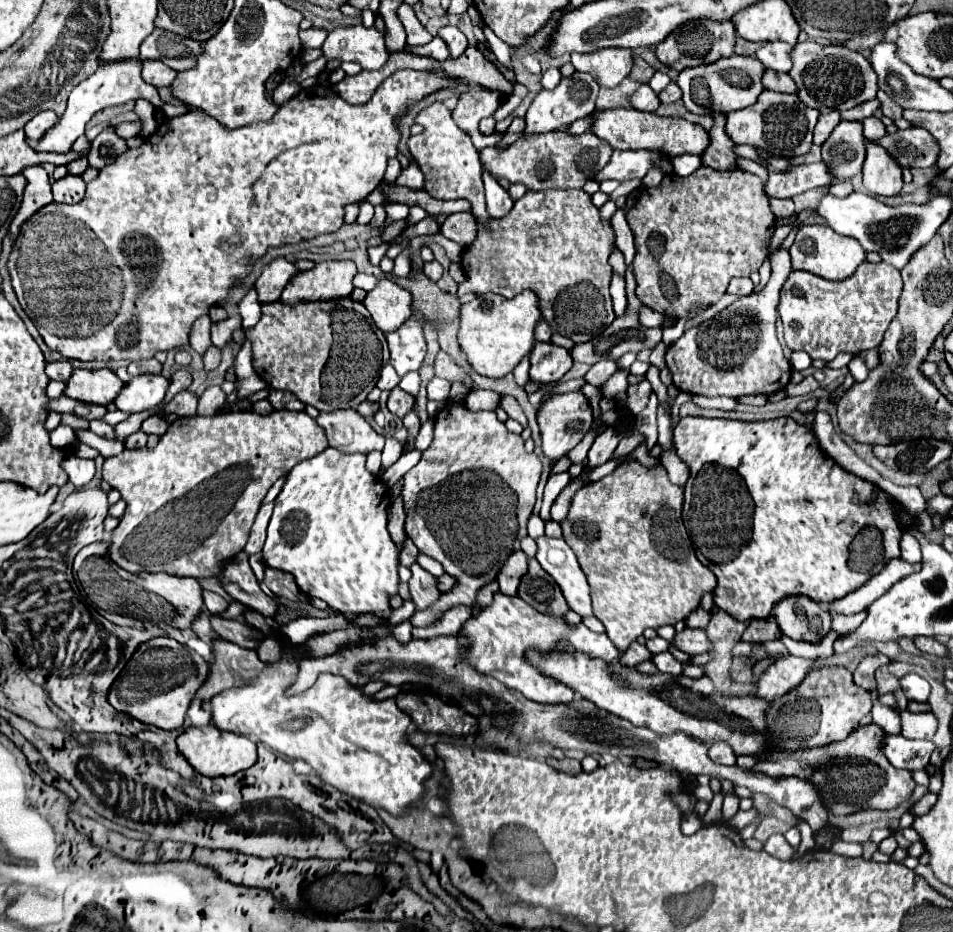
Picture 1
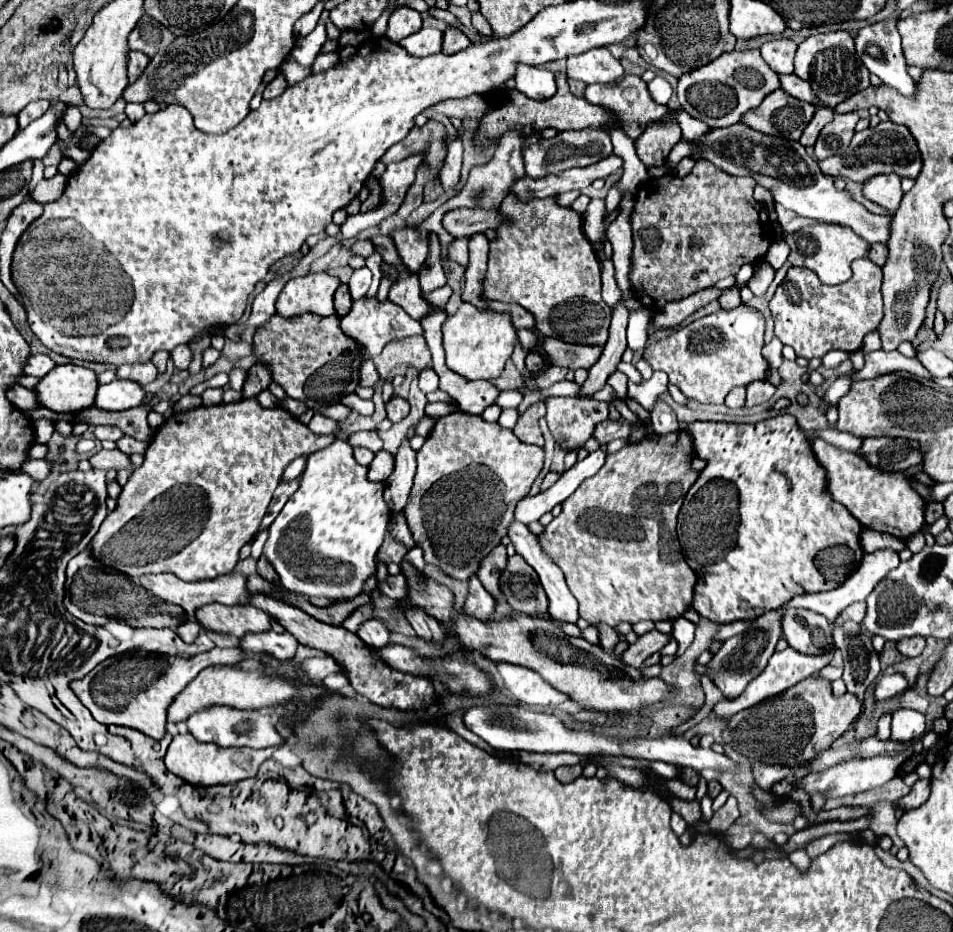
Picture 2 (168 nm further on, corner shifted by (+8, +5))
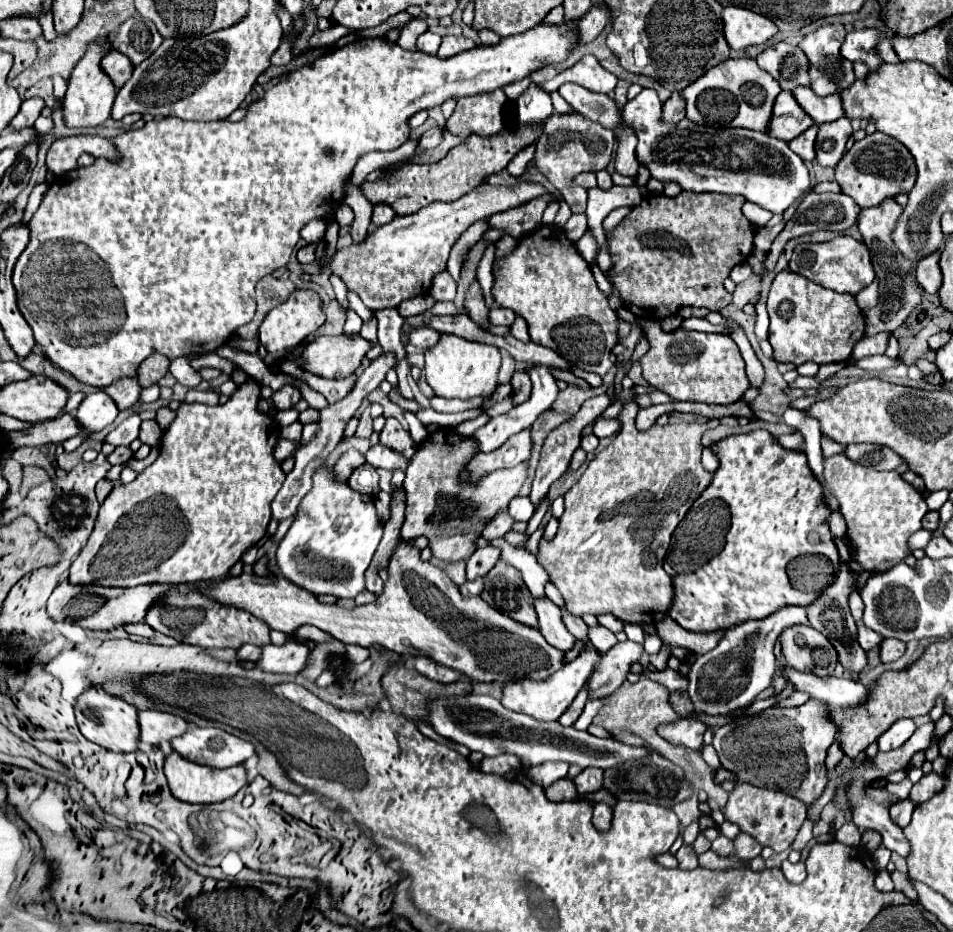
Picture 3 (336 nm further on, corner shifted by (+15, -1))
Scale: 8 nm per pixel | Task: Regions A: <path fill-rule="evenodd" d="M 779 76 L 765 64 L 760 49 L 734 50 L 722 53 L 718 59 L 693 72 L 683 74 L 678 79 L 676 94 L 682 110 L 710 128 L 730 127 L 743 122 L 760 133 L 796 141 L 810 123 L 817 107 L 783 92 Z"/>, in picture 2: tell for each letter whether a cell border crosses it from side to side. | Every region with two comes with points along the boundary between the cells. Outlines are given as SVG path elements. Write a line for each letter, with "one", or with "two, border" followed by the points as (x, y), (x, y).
A: two, border (779, 88), (769, 92), (760, 104), (751, 108), (741, 118), (742, 121)

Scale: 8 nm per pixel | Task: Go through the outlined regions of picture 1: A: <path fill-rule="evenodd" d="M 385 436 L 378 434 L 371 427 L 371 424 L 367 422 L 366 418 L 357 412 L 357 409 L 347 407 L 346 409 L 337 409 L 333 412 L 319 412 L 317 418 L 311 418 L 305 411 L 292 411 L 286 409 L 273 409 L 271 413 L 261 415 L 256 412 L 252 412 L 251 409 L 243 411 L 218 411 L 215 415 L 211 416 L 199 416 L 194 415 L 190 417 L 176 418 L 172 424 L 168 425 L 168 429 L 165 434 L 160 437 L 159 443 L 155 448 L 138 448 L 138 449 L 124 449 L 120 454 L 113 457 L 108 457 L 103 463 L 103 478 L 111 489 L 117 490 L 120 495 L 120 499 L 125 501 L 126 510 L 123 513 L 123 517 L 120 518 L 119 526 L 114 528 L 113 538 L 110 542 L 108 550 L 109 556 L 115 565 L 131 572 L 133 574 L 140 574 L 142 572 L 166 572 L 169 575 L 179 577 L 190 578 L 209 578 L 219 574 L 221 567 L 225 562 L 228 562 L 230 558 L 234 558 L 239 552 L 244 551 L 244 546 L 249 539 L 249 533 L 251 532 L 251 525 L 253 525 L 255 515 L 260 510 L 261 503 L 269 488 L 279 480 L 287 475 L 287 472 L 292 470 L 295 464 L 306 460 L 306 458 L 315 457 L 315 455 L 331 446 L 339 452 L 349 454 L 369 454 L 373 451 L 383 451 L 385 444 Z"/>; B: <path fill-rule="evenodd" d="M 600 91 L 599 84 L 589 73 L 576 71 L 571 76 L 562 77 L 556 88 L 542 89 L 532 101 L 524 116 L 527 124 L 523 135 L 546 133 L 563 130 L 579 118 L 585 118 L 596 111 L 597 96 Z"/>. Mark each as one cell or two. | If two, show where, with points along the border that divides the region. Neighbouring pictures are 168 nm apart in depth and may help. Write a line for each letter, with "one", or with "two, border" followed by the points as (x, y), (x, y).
A: two, border (316, 419), (324, 429), (328, 445)
B: one

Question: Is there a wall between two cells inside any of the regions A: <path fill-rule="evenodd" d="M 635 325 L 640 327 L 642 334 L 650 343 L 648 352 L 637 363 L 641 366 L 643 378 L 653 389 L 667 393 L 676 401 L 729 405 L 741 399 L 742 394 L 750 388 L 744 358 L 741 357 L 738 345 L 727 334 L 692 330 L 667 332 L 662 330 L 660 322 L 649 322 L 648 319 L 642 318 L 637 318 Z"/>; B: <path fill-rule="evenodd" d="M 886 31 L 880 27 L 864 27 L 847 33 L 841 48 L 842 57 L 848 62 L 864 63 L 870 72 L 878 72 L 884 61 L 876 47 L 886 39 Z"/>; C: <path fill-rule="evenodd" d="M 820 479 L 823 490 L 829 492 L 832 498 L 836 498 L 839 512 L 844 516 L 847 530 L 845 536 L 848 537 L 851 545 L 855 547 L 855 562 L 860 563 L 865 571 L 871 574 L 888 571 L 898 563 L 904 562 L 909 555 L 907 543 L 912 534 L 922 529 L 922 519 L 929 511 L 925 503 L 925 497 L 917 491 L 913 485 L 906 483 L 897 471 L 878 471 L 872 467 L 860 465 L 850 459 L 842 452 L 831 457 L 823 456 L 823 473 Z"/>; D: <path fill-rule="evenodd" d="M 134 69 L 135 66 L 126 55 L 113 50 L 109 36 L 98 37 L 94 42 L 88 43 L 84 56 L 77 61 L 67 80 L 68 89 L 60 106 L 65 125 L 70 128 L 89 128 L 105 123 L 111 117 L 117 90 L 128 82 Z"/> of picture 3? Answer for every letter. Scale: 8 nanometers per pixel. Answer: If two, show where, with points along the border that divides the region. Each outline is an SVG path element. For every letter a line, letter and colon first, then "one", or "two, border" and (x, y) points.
A: one
B: one
C: one
D: two, border (112, 50), (101, 59), (100, 65), (117, 89)

